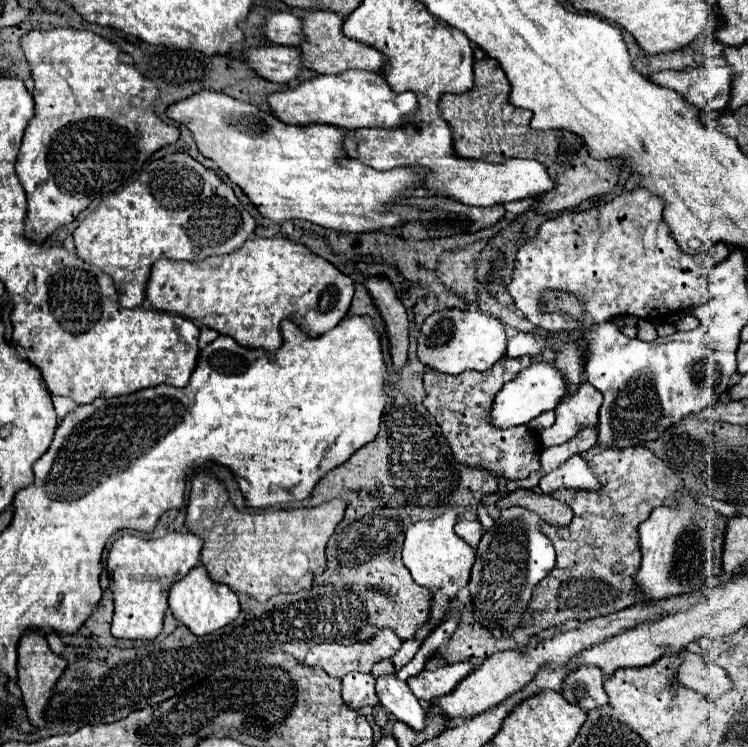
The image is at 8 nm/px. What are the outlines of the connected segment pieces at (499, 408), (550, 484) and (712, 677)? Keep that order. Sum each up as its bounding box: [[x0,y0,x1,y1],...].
[[489,360,567,428],[539,454,599,494],[677,650,731,696]]

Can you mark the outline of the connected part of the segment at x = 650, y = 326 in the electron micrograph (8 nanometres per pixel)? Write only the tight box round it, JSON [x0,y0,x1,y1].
[637,318,657,342]

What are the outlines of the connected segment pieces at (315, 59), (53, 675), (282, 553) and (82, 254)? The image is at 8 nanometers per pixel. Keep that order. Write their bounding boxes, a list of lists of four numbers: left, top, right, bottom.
[[299,10,385,74],[17,632,67,728],[185,474,345,602],[73,152,255,308]]

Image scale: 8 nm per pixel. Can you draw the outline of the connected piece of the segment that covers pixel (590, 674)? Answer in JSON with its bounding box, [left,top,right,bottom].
[563,666,607,710]

